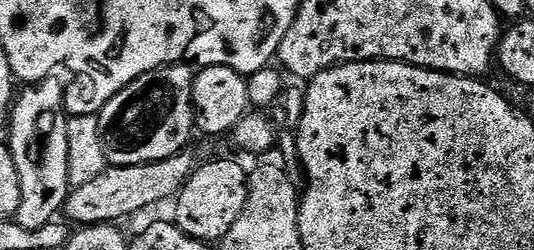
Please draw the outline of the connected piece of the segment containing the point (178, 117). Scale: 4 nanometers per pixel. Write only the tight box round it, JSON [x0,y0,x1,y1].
[98,65,197,166]

